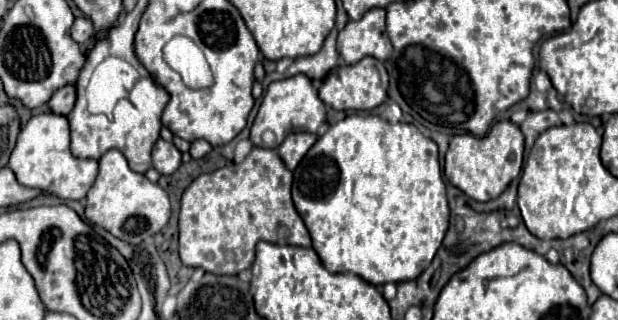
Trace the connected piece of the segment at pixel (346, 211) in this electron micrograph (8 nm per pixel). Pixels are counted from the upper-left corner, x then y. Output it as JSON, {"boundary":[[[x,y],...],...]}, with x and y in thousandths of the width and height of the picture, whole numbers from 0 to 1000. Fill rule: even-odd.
{"boundary":[[[623,319],[600,347],[578,347],[574,356],[565,356],[570,363],[560,363],[557,375],[537,388],[511,438],[511,450],[498,469],[498,481],[489,494],[485,519],[479,519],[479,531],[476,531],[476,575],[472,575],[476,644],[479,644],[485,681],[492,688],[495,713],[502,725],[505,775],[511,781],[521,831],[531,850],[537,850],[537,856],[544,856],[544,850],[576,856],[576,863],[589,869],[595,888],[602,888],[602,894],[621,894],[628,881],[650,881],[650,875],[670,875],[670,869],[676,869],[696,831],[702,794],[707,791],[715,750],[718,750],[718,731],[725,719],[725,663],[728,663],[725,656],[725,619],[722,619],[722,581],[718,581],[718,563],[715,563],[709,456],[696,431],[683,425],[683,413],[670,388],[644,388],[655,381],[634,384],[620,369],[617,353],[621,325]]]}

